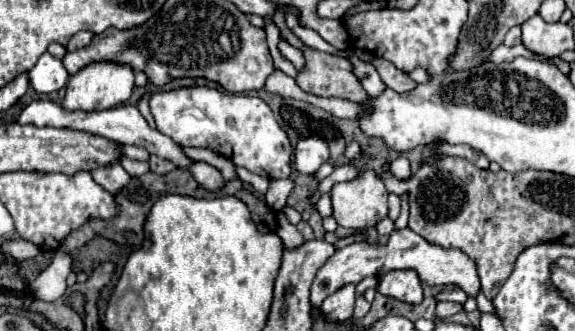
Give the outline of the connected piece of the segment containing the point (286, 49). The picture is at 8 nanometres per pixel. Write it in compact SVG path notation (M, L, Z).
M281 39L281 43L279 43L279 51L281 51L281 55L283 55L287 61L291 61L297 69L301 69L301 67L305 65L303 53L301 53L299 49L291 49L291 47L289 47L289 43L287 43L285 39Z

